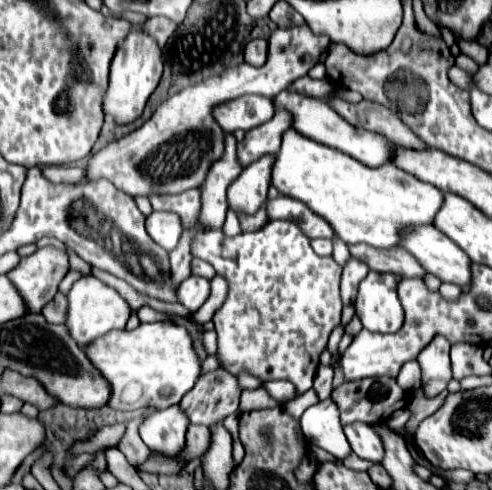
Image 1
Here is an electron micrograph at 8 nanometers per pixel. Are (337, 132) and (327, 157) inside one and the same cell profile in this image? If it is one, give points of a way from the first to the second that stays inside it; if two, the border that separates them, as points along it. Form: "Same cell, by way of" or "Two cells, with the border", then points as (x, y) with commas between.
Two cells, with the border (293, 127), (300, 134), (330, 146), (330, 148), (340, 150), (340, 152), (352, 156), (352, 158), (366, 166), (378, 167), (393, 163)

